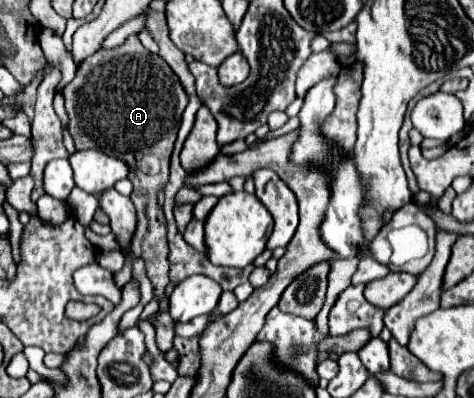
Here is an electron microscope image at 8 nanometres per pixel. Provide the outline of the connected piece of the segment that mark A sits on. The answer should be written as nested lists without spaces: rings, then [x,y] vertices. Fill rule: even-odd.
[[[131,35],[123,45],[115,47],[115,49],[101,49],[97,51],[93,57],[85,59],[79,67],[77,67],[77,75],[75,79],[63,89],[63,97],[65,97],[65,109],[69,115],[69,131],[73,135],[75,147],[79,151],[89,149],[89,147],[97,147],[103,149],[105,153],[125,159],[129,163],[129,179],[133,183],[133,193],[131,193],[131,201],[137,209],[137,229],[131,241],[131,253],[141,253],[141,257],[145,259],[145,267],[147,267],[147,275],[153,283],[153,299],[159,301],[159,309],[157,313],[169,311],[169,297],[165,293],[167,285],[169,285],[169,247],[167,247],[167,225],[165,225],[165,217],[161,207],[157,205],[157,193],[165,187],[167,179],[169,179],[169,157],[173,151],[173,143],[177,139],[177,129],[181,123],[181,115],[187,107],[187,93],[183,91],[177,75],[171,71],[171,67],[159,57],[149,53],[135,35]]]

